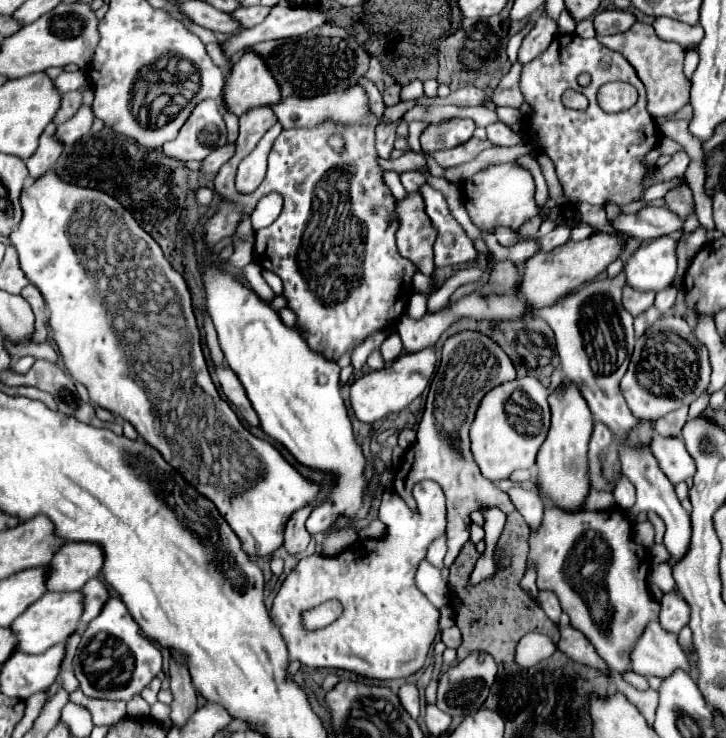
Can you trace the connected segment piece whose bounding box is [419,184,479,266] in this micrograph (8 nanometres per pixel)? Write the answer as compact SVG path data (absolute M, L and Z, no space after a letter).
M423 184L419 192L425 200L425 212L437 230L437 240L433 247L435 266L475 264L479 252L475 250L473 240L449 212L443 194L433 190L429 184Z

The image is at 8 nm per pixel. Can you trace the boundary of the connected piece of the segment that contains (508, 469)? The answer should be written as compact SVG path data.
M515 378L511 382L505 382L505 384L499 384L497 388L489 390L485 394L485 398L481 400L481 404L477 406L477 412L475 412L475 418L473 418L473 424L471 424L471 430L469 430L469 438L471 438L471 452L473 452L473 460L475 464L479 466L481 474L495 482L495 480L505 480L509 478L509 474L517 468L531 468L535 464L535 456L537 456L537 450L541 448L543 440L545 440L545 434L547 430L541 426L539 434L535 436L525 436L525 434L519 434L507 420L507 414L505 414L505 402L509 400L509 396L519 390L523 394L527 394L531 400L537 400L537 404L545 404L545 406L539 406L541 410L541 424L547 424L547 418L549 418L549 404L547 404L547 396L551 394L551 388L549 386L541 386L539 380L535 378Z

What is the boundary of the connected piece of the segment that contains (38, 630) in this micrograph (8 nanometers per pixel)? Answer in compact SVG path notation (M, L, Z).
M47 592L11 624L13 632L17 632L17 638L19 638L17 650L25 654L43 654L51 646L59 642L67 642L69 636L77 632L83 612L85 612L83 592Z

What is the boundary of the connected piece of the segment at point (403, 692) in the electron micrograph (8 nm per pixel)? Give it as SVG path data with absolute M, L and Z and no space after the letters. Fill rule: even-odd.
M403 684L401 688L399 688L399 692L397 692L397 696L399 696L399 700L401 700L401 706L409 712L409 716L413 718L413 720L417 720L417 716L419 716L419 692L417 692L417 688L415 688L415 684Z

